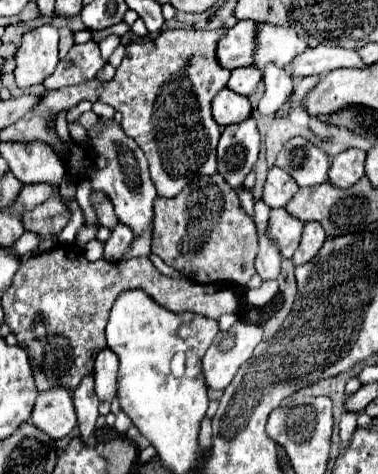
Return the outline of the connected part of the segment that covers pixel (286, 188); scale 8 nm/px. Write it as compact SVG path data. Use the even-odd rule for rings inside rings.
M274 166L268 170L262 200L270 208L282 208L282 206L286 206L286 202L290 202L290 198L296 194L296 190L298 190L298 184L294 182L294 178L290 178L290 174L286 174L286 170Z

